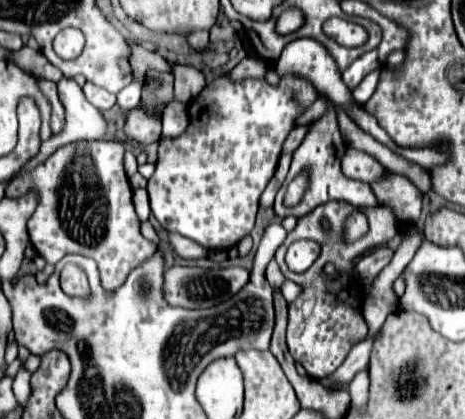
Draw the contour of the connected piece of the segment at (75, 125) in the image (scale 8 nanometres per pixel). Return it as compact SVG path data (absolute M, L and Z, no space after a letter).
M63 76L57 82L57 88L59 88L59 98L67 112L65 128L59 136L45 140L41 144L41 152L31 162L27 162L25 168L35 168L49 154L53 154L59 146L65 146L75 140L101 140L105 136L105 130L107 130L105 118L101 116L101 112L95 106L91 106L87 102L87 98L83 96L83 90L77 86L77 82L73 78Z

